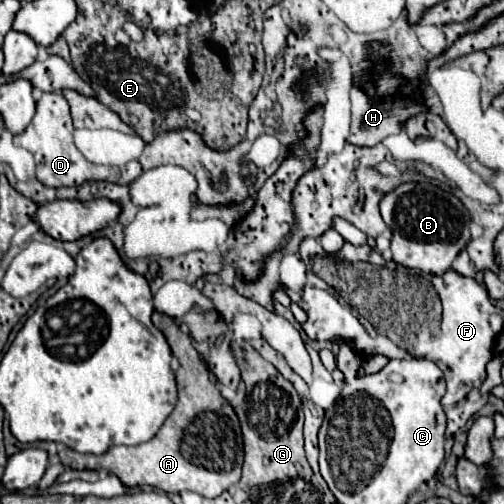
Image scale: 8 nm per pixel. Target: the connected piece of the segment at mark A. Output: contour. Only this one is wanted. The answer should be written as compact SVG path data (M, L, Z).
M153 313L153 325L167 337L173 355L179 361L177 389L179 401L167 417L163 429L147 443L125 447L113 445L103 455L77 453L73 449L61 449L59 457L65 467L71 469L111 469L127 487L151 485L167 493L181 493L185 489L201 493L203 497L219 497L231 485L239 483L243 467L243 435L241 423L231 403L221 395L217 383L211 381L209 369L191 343L191 335L183 333L175 319L165 313Z

